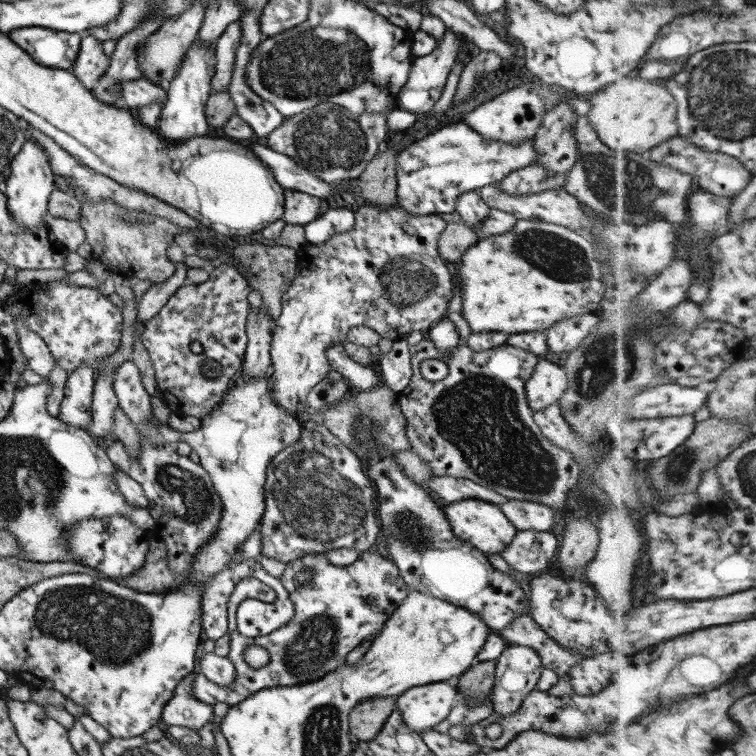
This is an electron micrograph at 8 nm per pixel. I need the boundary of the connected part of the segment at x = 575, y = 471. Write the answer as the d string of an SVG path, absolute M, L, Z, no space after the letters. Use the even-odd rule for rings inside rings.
M426 337L417 344L408 345L408 351L412 375L408 386L396 394L397 402L406 420L405 436L409 448L429 466L433 477L463 478L505 498L541 502L553 509L564 508L567 492L582 476L582 470L575 463L571 451L553 445L533 422L524 385L539 356L506 342L479 352L472 351L462 343L454 349L437 350ZM430 359L443 359L447 363L448 373L445 378L439 381L423 379L419 372L420 365Z

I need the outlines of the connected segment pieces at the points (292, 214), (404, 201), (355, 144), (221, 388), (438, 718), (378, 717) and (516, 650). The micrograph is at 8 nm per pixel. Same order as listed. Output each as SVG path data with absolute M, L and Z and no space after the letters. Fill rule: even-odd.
M284 190L285 196L282 220L287 224L303 226L319 216L319 201L317 197Z
M464 123L453 124L441 129L429 130L420 140L405 146L395 158L396 204L399 209L411 216L449 214L455 210L455 198L463 192L478 190L483 186L496 184L515 170L535 162L536 155L532 148L532 140L507 145L494 142L476 134Z
M331 102L316 103L310 110L284 118L281 125L266 137L266 147L285 154L326 184L356 180L367 162L382 149L389 135L386 119L393 110L394 106L390 106L378 114L355 115Z
M225 263L216 264L209 271L207 280L198 284L183 284L169 296L159 312L143 324L140 342L152 362L159 397L173 414L199 419L209 414L213 406L219 404L223 396L226 396L245 354L245 322L250 310L247 303L249 291L249 284L237 269ZM191 342L199 342L201 353L195 354L189 349Z
M445 681L414 686L397 696L403 723L415 733L434 729L449 714L457 700L457 689Z
M389 696L363 698L348 712L348 731L359 741L371 741L381 731L389 713L393 711Z
M511 645L496 659L492 712L509 715L521 706L527 693L535 689L542 667L535 650Z

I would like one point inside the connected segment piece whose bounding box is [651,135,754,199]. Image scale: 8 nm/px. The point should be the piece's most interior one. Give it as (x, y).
(721, 174)

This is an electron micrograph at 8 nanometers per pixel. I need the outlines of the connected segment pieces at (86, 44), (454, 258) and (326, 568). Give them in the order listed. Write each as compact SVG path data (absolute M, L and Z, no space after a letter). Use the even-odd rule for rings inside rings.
M82 35L80 39L79 52L73 66L70 68L71 74L75 76L87 90L91 90L98 78L105 72L109 65L109 57L103 54L101 42L93 36Z
M463 222L448 223L440 232L436 241L436 250L443 263L453 267L469 246L476 244L479 238L476 232Z
M370 549L361 551L358 558L346 566L332 565L325 553L305 554L286 563L278 579L293 602L293 619L270 634L254 639L243 638L235 632L235 626L231 626L226 658L234 667L235 679L221 687L203 675L195 675L191 682L191 693L197 700L211 705L226 702L233 706L264 688L299 685L324 677L342 666L347 654L357 645L363 644L366 638L374 638L410 591L401 579L397 565ZM301 570L309 570L313 574L312 582L307 587L297 589L293 576ZM251 644L261 646L269 653L269 662L257 670L249 668L242 658L246 645Z

